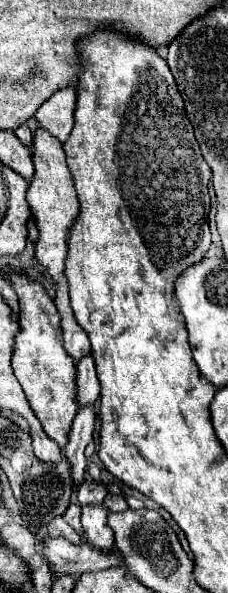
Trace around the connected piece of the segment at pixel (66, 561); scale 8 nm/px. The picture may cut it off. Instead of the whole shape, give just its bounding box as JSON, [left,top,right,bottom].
[41,537,123,577]

